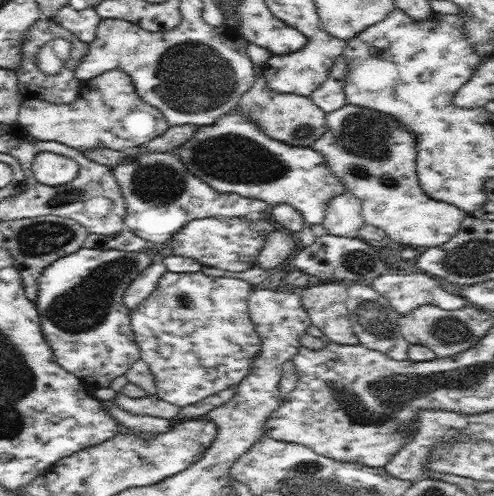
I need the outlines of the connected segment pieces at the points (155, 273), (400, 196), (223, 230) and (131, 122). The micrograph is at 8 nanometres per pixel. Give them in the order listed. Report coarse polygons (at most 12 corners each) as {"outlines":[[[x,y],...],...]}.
{"outlines":[[[161,258],[134,277],[123,294],[134,310],[167,271]],[[346,104],[311,147],[366,223],[440,246],[469,213],[422,192],[415,134]],[[267,217],[197,218],[171,254],[242,272],[276,224]],[[128,74],[72,104],[24,99],[17,125],[82,152],[133,150],[170,127]]]}

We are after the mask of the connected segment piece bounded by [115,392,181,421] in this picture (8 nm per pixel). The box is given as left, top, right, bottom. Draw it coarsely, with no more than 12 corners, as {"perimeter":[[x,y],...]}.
{"perimeter":[[119,392],[115,403],[130,414],[172,421],[181,407],[157,395],[132,398]]}

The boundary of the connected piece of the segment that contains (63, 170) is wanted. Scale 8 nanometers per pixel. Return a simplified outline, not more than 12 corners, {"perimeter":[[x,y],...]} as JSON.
{"perimeter":[[39,152],[31,166],[36,181],[64,186],[79,164],[55,152]]}

